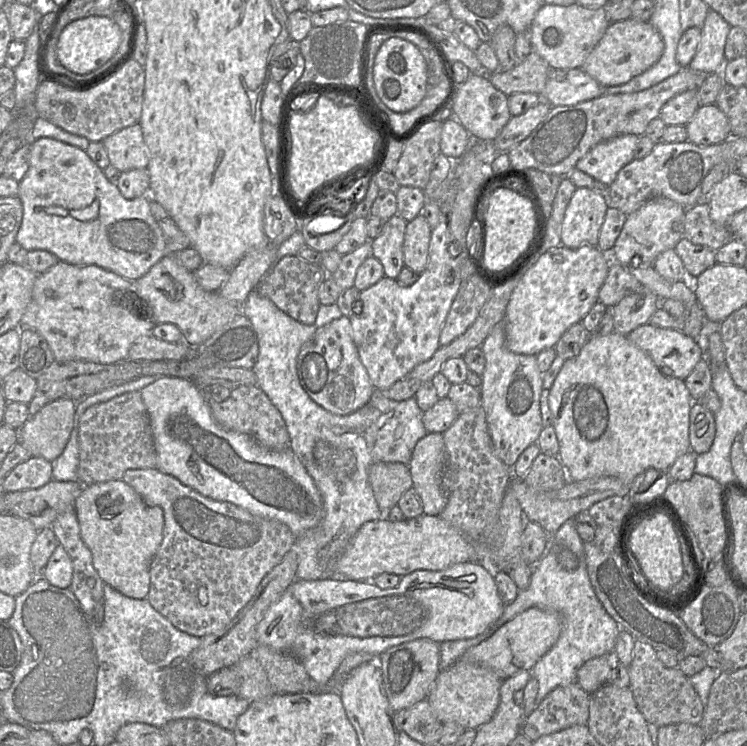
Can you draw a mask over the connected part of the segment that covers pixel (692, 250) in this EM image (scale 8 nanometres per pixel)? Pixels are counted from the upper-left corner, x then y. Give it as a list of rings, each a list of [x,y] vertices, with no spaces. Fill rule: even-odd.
[[[685,237],[677,243],[675,251],[682,260],[687,273],[687,280],[690,281],[717,263],[716,251],[707,246],[694,244]]]

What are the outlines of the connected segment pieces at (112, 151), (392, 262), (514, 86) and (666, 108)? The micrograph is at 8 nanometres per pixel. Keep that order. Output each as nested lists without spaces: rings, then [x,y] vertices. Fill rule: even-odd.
[[[139,123],[123,128],[101,142],[108,154],[110,165],[120,172],[148,167],[149,154]]]
[[[398,214],[388,219],[380,234],[370,241],[372,255],[380,261],[384,275],[395,279],[402,268],[403,242],[407,222]]]
[[[534,50],[523,62],[511,70],[487,73],[492,85],[509,96],[514,93],[535,93],[542,95],[551,68]]]
[[[698,89],[677,94],[662,107],[660,118],[667,126],[686,126],[700,107]]]

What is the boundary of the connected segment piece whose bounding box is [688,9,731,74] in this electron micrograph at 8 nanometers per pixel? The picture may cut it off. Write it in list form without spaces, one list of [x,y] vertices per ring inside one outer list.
[[[709,9],[701,28],[699,48],[688,68],[706,74],[721,73],[726,62],[724,47],[731,25],[715,10]]]

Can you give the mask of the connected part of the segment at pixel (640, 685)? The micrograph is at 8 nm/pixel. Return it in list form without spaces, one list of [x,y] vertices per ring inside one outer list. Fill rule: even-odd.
[[[636,640],[633,648],[633,659],[629,667],[630,689],[639,711],[645,720],[658,728],[670,724],[690,723],[697,725],[701,722],[705,706],[687,677],[678,667],[666,667],[657,657],[657,651],[648,643]]]

